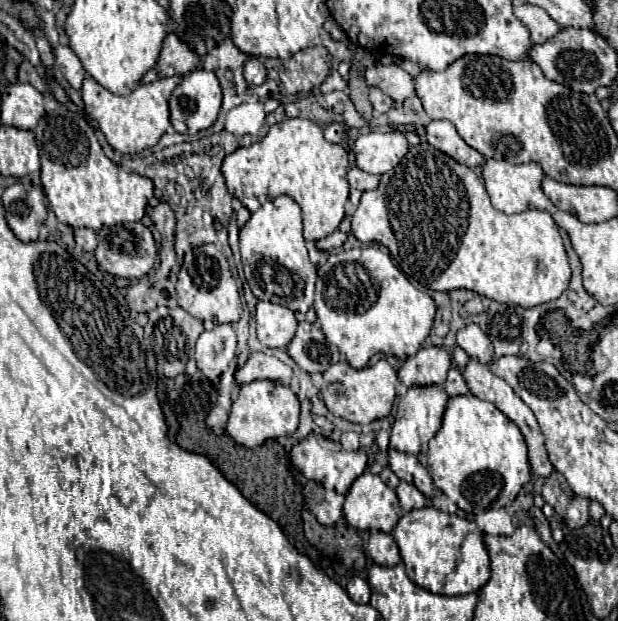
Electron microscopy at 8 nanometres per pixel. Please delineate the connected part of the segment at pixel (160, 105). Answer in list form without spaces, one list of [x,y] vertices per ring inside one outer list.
[[[87,76],[81,84],[79,94],[83,98],[87,114],[97,120],[109,146],[113,150],[119,150],[121,154],[137,154],[145,148],[155,146],[171,126],[167,100],[177,84],[179,78],[159,78],[151,84],[139,84],[129,96],[115,96],[109,90],[105,90],[99,82],[95,82],[91,76]]]

